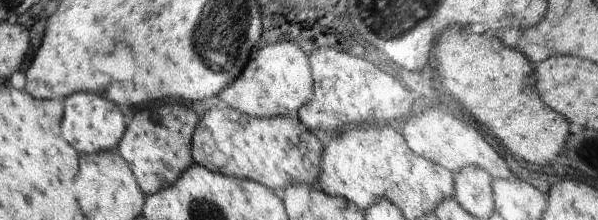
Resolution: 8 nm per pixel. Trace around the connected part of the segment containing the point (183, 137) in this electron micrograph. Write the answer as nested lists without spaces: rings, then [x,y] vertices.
[[[153,105],[131,115],[131,123],[118,143],[118,153],[129,165],[145,196],[173,185],[179,175],[193,165],[191,143],[201,117],[183,105]]]

